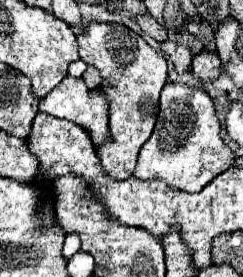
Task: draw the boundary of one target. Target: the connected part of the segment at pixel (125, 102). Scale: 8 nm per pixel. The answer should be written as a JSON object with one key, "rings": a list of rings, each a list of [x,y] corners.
{"rings":[[[90,21],[82,33],[76,35],[80,45],[80,59],[100,69],[104,81],[100,89],[110,101],[110,141],[98,147],[96,153],[110,177],[128,179],[134,173],[140,147],[148,141],[156,117],[162,87],[168,83],[168,67],[162,53],[154,51],[140,35],[118,23]]]}

